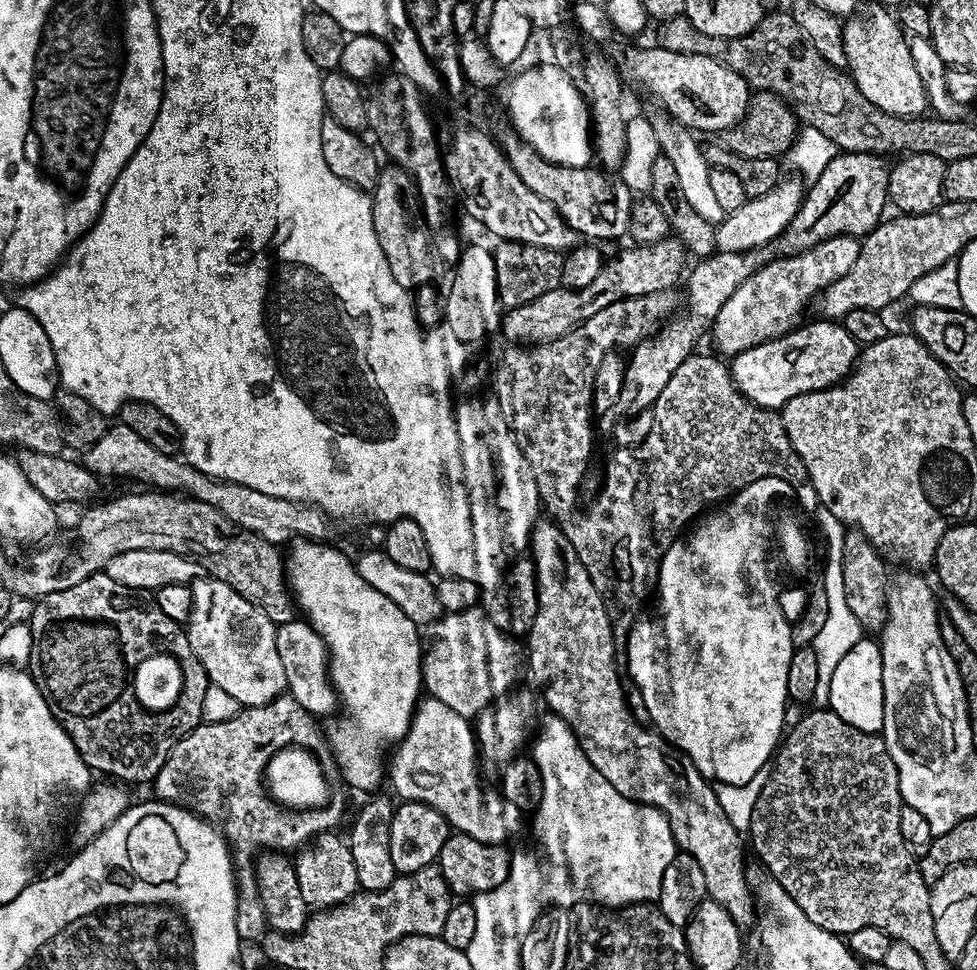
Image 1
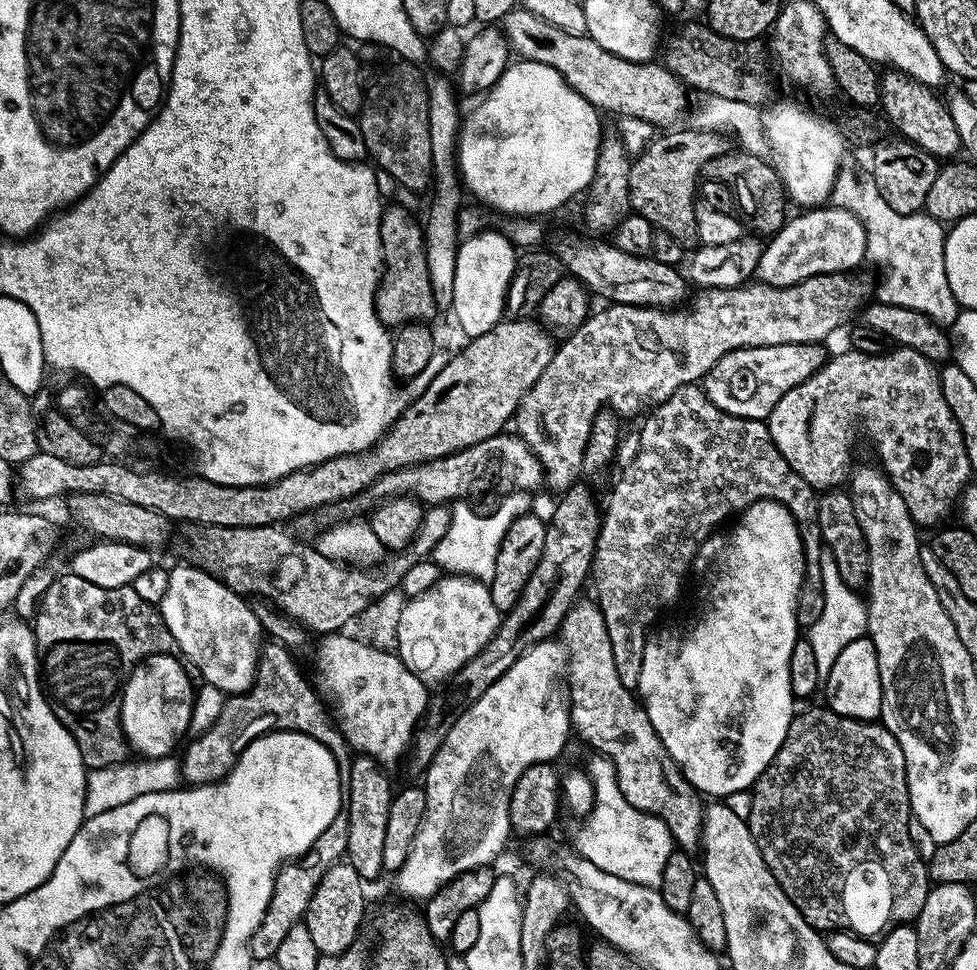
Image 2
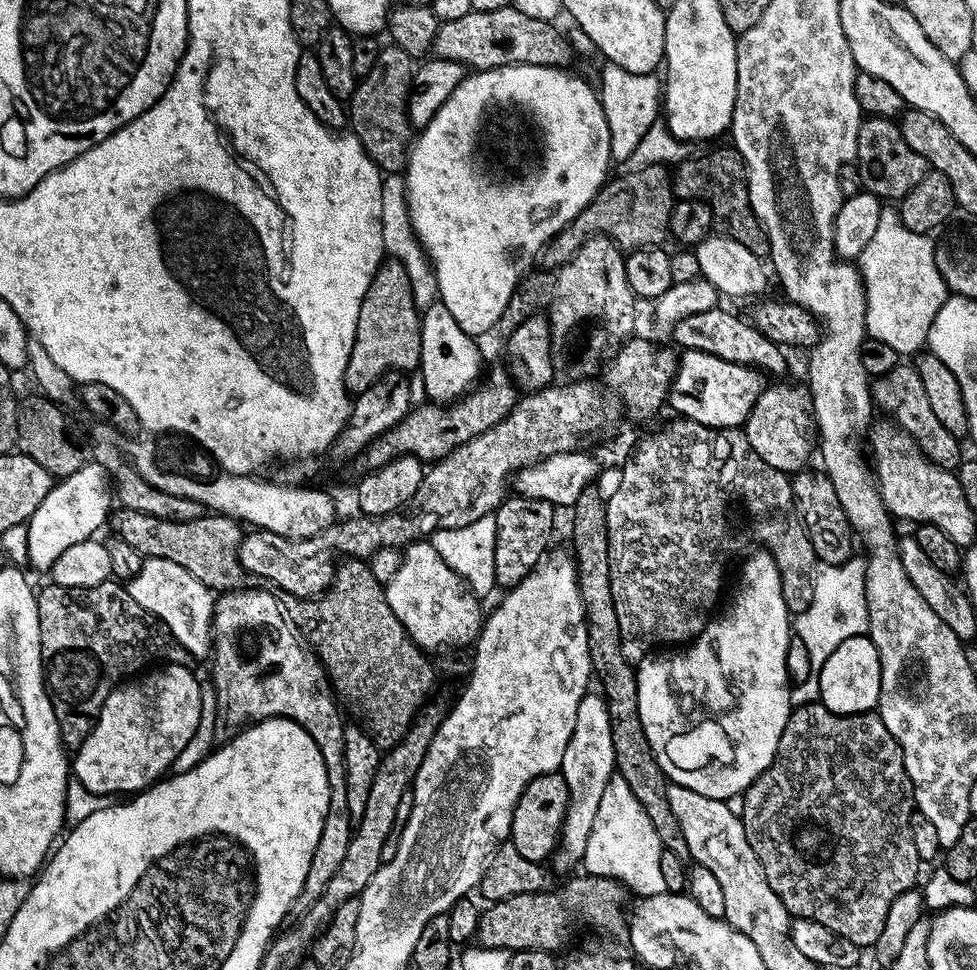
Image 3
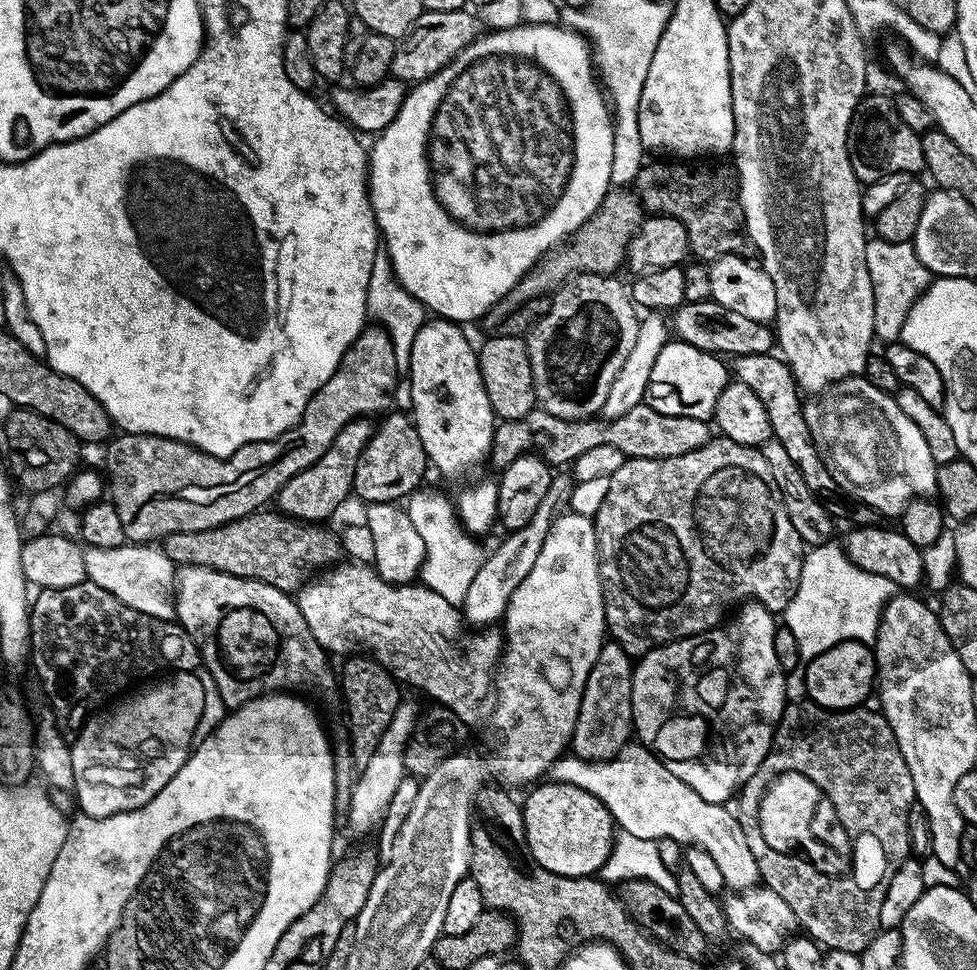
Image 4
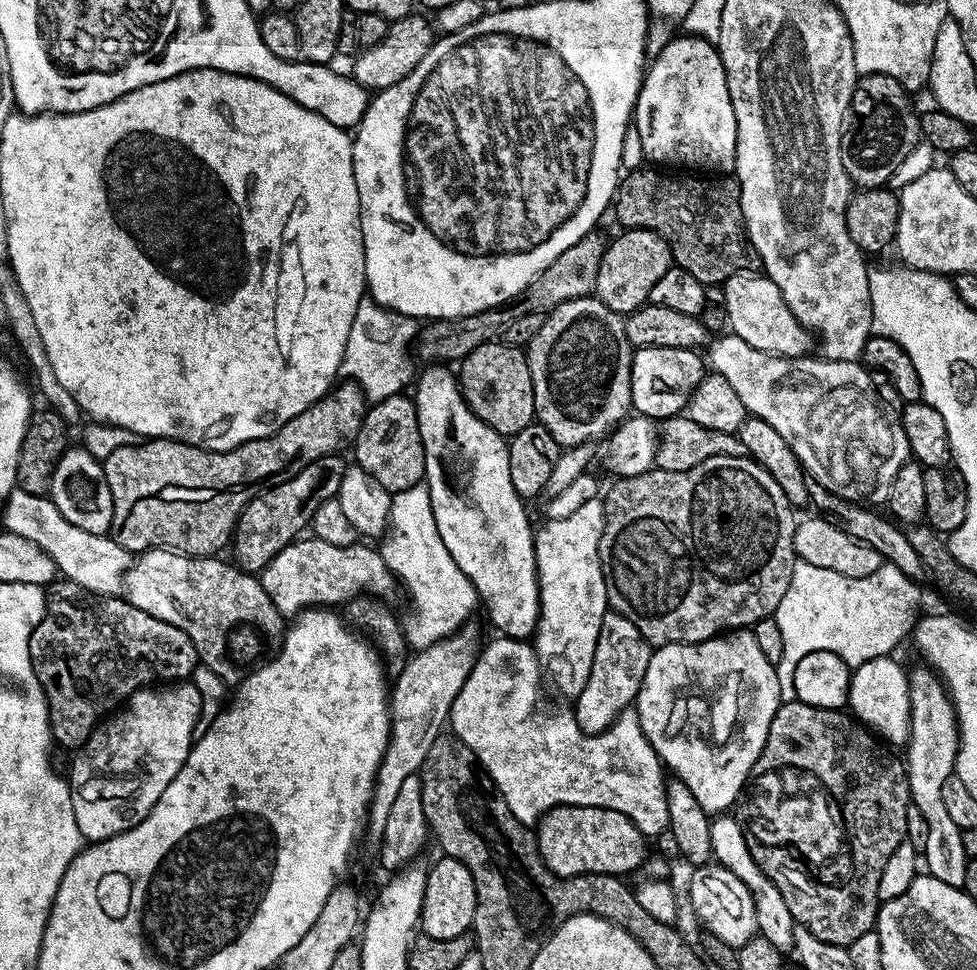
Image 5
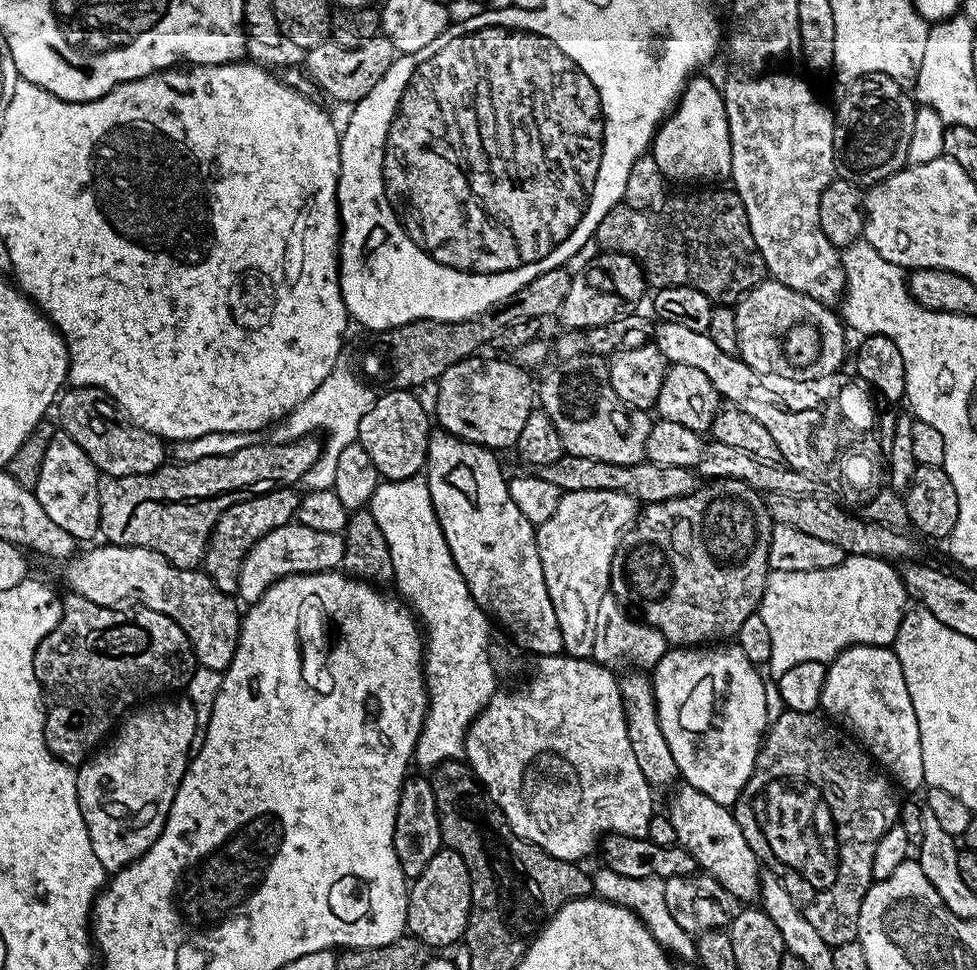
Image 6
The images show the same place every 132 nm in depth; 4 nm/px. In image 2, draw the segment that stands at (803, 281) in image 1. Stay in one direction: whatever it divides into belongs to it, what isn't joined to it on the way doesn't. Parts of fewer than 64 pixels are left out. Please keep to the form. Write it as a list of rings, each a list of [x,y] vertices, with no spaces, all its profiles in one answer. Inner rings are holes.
[[[831,206],[809,208],[789,219],[775,236],[763,245],[754,276],[761,284],[775,288],[794,286],[811,276],[831,272],[851,273],[865,263],[866,230],[850,211]]]

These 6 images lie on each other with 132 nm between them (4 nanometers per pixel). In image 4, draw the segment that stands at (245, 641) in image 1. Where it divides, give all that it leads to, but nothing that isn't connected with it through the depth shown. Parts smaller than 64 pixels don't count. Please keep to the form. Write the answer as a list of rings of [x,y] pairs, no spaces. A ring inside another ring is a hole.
[[[126,542],[120,548],[85,547],[84,561],[88,580],[126,602],[126,606],[153,616],[155,620],[171,621],[175,617],[174,585],[178,568],[164,553],[163,547],[149,546],[144,542]]]

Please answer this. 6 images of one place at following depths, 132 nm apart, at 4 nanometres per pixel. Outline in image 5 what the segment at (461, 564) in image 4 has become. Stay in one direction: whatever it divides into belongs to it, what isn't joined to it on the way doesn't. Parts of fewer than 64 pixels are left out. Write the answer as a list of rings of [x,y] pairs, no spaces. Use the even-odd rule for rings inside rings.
[[[427,483],[415,484],[393,495],[390,533],[384,542],[382,555],[386,566],[399,583],[401,580],[408,587],[420,615],[416,620],[416,632],[420,636],[411,637],[411,647],[416,650],[428,648],[433,642],[461,631],[467,625],[464,623],[468,615],[478,608],[476,587],[462,570],[458,570],[454,558],[450,558],[450,550],[446,550],[438,534]]]

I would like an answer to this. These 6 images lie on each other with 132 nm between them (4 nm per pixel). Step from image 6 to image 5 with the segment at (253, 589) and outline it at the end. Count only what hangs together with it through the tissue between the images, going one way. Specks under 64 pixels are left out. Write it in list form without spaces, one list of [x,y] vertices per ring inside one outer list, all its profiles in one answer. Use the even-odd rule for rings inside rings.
[[[297,538],[286,545],[258,576],[281,616],[292,618],[313,606],[344,606],[361,594],[387,597],[394,577],[377,549],[375,552],[367,548],[364,542],[334,546],[317,538],[304,539]]]

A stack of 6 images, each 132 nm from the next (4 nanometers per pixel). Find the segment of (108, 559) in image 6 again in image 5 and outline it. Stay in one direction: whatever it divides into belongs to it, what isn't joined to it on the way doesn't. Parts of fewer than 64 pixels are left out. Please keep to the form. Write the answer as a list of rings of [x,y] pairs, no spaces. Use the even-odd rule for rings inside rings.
[[[149,548],[147,552],[139,553],[139,555],[135,557],[132,567],[124,573],[124,587],[122,589],[122,596],[123,599],[128,601],[128,603],[133,604],[133,606],[135,606],[136,608],[146,610],[154,618],[158,618],[159,620],[165,620],[166,622],[170,622],[174,626],[178,626],[178,630],[182,630],[183,632],[185,632],[188,635],[188,637],[190,637],[194,642],[194,646],[196,647],[196,655],[198,657],[199,663],[203,665],[203,667],[209,668],[210,670],[214,670],[214,674],[218,674],[218,678],[224,681],[225,685],[235,686],[239,684],[240,681],[243,680],[244,677],[252,671],[253,668],[257,667],[257,665],[259,665],[261,661],[263,661],[265,658],[271,657],[273,653],[275,653],[277,649],[279,649],[284,638],[284,633],[286,631],[286,620],[285,617],[280,615],[280,611],[277,610],[277,608],[274,606],[274,602],[270,600],[270,594],[266,594],[266,590],[264,589],[264,587],[261,586],[259,579],[257,579],[257,577],[253,575],[253,573],[241,572],[239,567],[237,567],[235,563],[229,562],[229,564],[227,564],[226,561],[220,559],[224,558],[217,558],[216,556],[185,556],[183,552],[173,552],[167,548]]]

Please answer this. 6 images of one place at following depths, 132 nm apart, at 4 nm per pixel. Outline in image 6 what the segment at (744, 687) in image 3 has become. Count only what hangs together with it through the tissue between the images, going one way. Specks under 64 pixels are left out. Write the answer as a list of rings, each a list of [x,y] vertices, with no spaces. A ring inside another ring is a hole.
[[[728,642],[723,646],[673,647],[656,663],[651,673],[658,722],[662,726],[666,746],[670,746],[670,754],[674,754],[677,773],[683,783],[694,786],[719,804],[732,806],[736,799],[741,799],[756,765],[756,755],[760,753],[761,743],[770,727],[765,677],[760,676],[760,672],[761,669],[742,654],[735,642]]]

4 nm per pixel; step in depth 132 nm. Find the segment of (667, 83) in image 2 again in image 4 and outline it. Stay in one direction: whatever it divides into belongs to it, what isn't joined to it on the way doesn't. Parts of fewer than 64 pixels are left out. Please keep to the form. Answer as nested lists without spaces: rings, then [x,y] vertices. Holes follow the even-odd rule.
[[[464,8],[458,10],[434,10],[423,12],[417,18],[416,26],[403,37],[402,43],[397,47],[390,69],[395,79],[403,80],[405,85],[415,86],[421,80],[430,78],[435,72],[440,72],[452,59],[481,35],[482,24],[475,11],[468,12]]]

